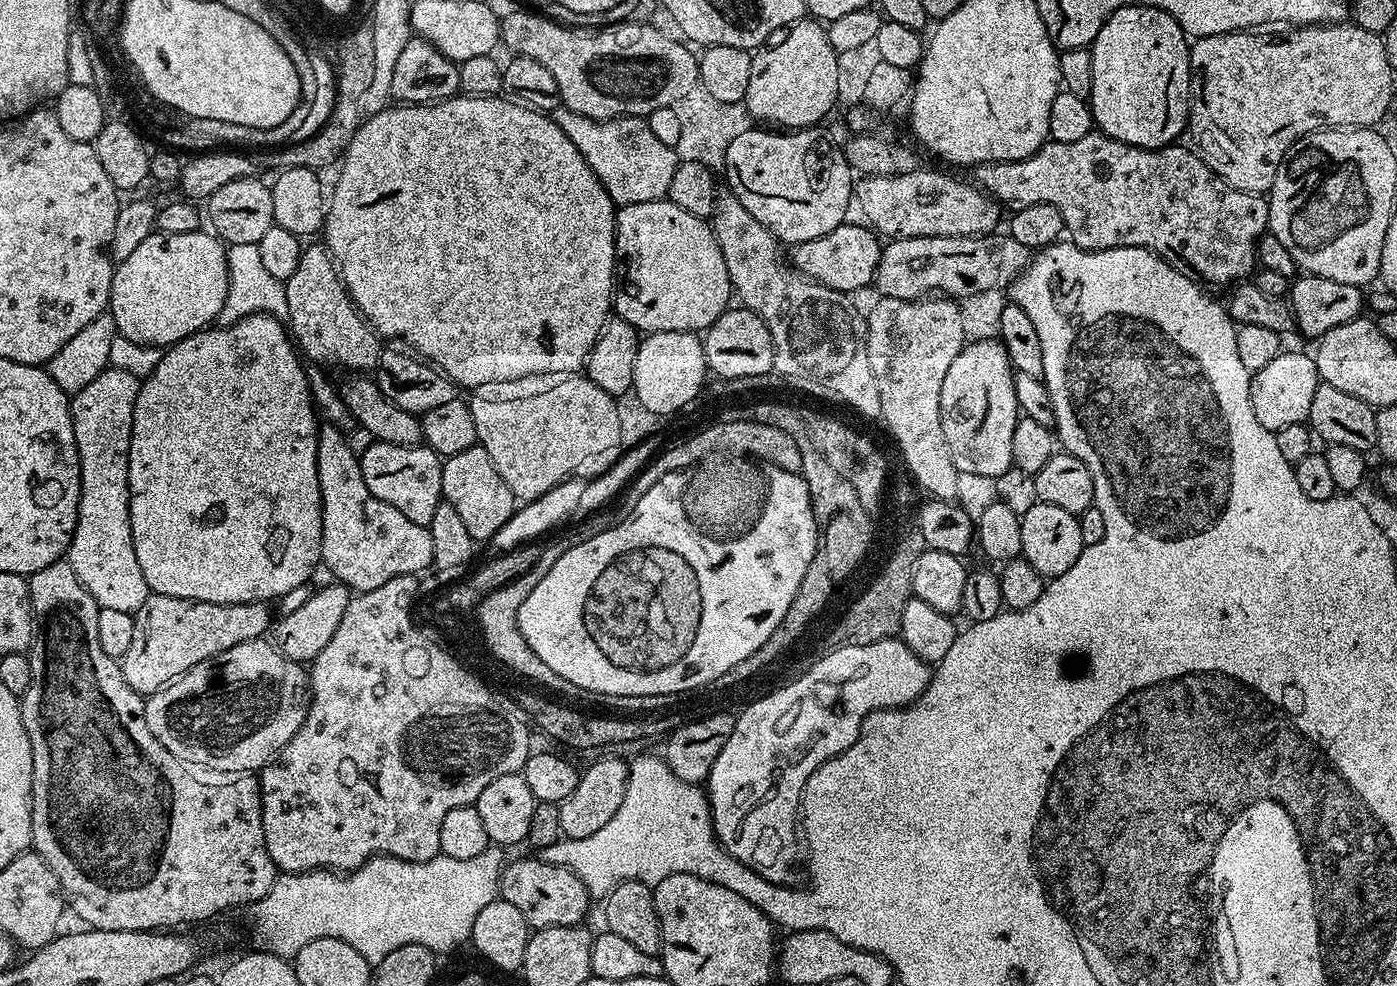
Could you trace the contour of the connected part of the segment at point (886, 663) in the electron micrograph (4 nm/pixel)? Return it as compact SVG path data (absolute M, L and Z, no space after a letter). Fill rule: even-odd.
M899 638L879 640L869 644L842 644L828 651L832 652L826 653L809 672L802 673L797 680L790 681L785 688L780 688L777 692L768 692L761 700L756 700L753 704L745 706L744 713L739 713L736 716L736 725L730 738L726 738L726 746L722 746L722 754L718 754L718 758L714 758L714 766L706 781L708 807L712 809L712 829L716 831L716 839L720 841L720 846L725 848L734 858L738 858L738 862L742 862L747 868L759 872L762 878L775 884L792 886L797 883L796 859L799 856L801 859L802 856L801 845L800 848L796 845L798 813L802 808L804 787L810 774L814 774L814 770L818 770L818 766L822 766L830 758L845 752L856 741L862 722L871 712L877 712L879 708L903 708L905 704L915 704L917 698L927 690L928 683L932 681L933 669L925 660L918 658L918 654L914 654L914 650L910 650L910 646L906 646L904 641Z

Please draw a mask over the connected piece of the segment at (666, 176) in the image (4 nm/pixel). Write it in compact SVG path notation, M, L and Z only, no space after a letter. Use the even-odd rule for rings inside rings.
M563 106L551 109L550 115L554 123L562 126L566 138L578 146L582 158L586 158L613 204L650 202L667 197L670 178L674 178L678 163L676 149L654 138L654 130L650 130L647 119L620 116L616 120L591 120Z

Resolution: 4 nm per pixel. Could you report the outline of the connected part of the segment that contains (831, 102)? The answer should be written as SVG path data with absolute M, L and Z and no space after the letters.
M815 18L798 20L772 43L761 47L752 58L750 86L746 86L742 101L748 108L751 119L780 130L803 130L819 125L819 120L835 106L836 99L840 96L841 57L834 46L830 46L827 27Z

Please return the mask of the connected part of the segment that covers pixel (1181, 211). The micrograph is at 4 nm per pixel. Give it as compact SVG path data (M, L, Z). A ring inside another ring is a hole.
M1093 130L1086 134L1086 138L1078 138L1078 142L1046 142L1025 160L1002 160L999 164L979 165L975 169L974 180L997 204L1012 212L1038 202L1058 206L1067 239L1087 252L1148 248L1201 285L1235 285L1251 277L1257 267L1257 244L1260 237L1269 231L1268 201L1255 192L1231 188L1191 147L1176 147L1139 148Z

